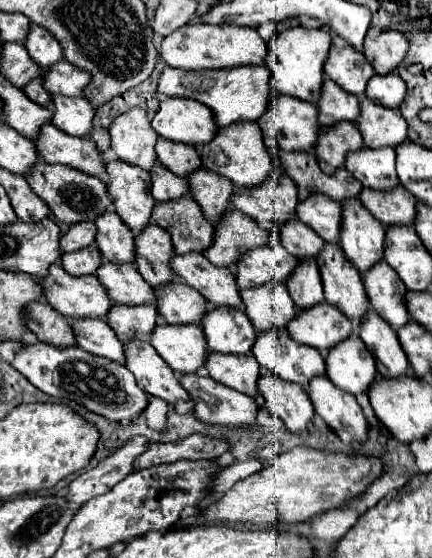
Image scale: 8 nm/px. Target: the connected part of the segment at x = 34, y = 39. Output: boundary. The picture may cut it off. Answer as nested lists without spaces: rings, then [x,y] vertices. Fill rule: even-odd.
[[[31,24],[23,46],[29,50],[29,56],[33,58],[33,62],[37,62],[41,68],[49,68],[51,64],[63,58],[61,48],[57,40],[51,36],[51,32],[37,24]]]

